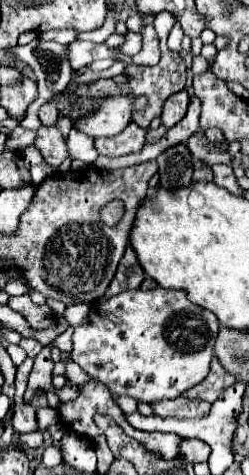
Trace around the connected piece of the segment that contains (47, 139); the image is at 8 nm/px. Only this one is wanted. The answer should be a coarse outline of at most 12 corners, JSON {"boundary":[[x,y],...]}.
{"boundary":[[52,125],[36,131],[34,145],[44,161],[60,167],[66,141]]}

